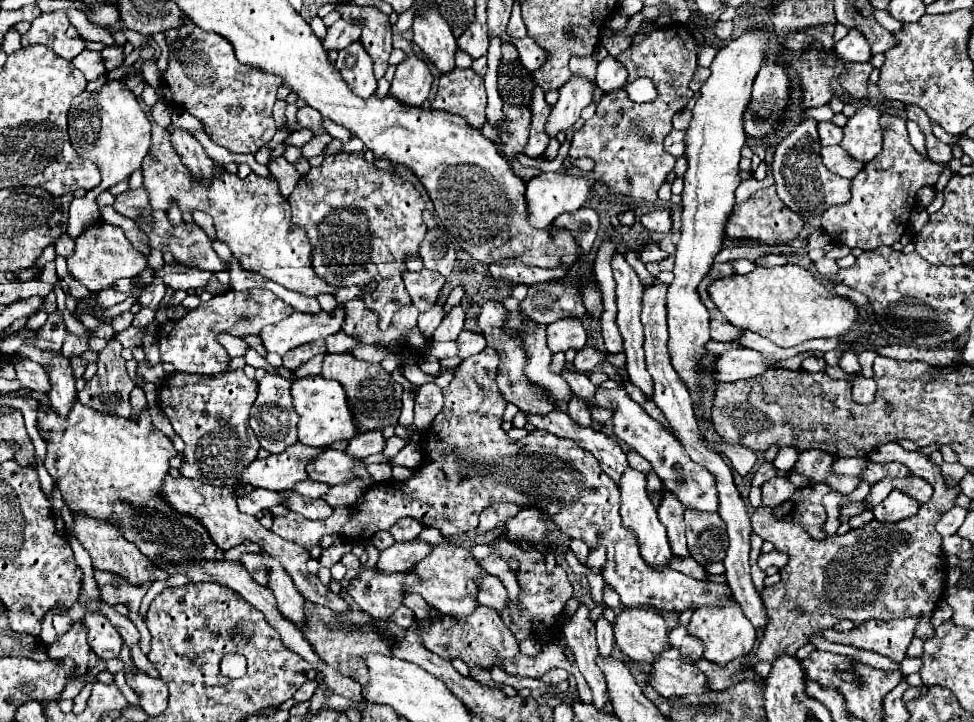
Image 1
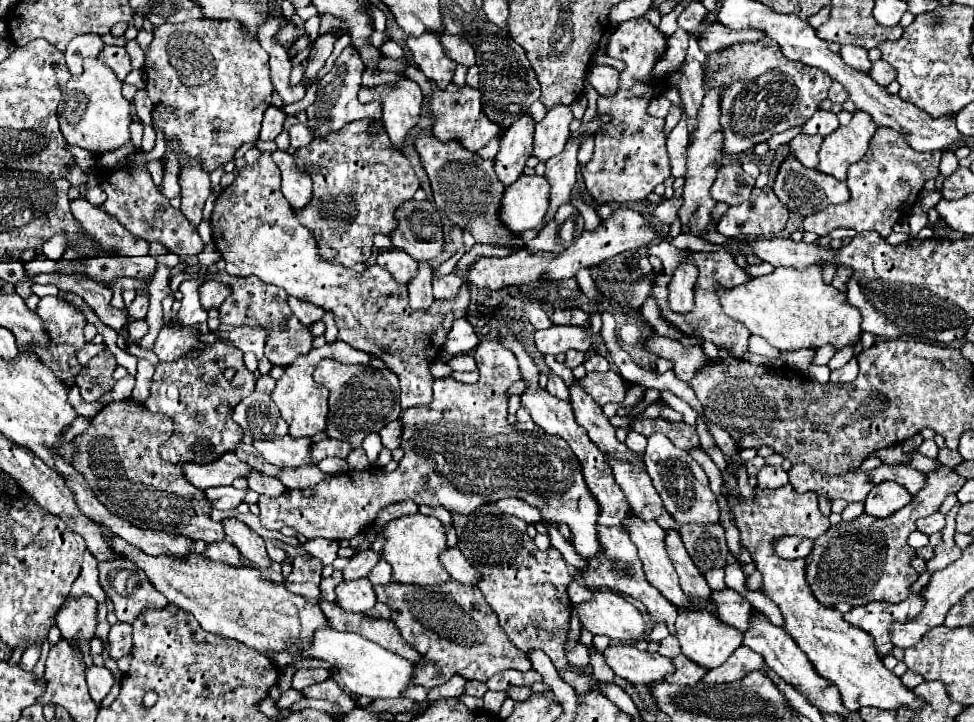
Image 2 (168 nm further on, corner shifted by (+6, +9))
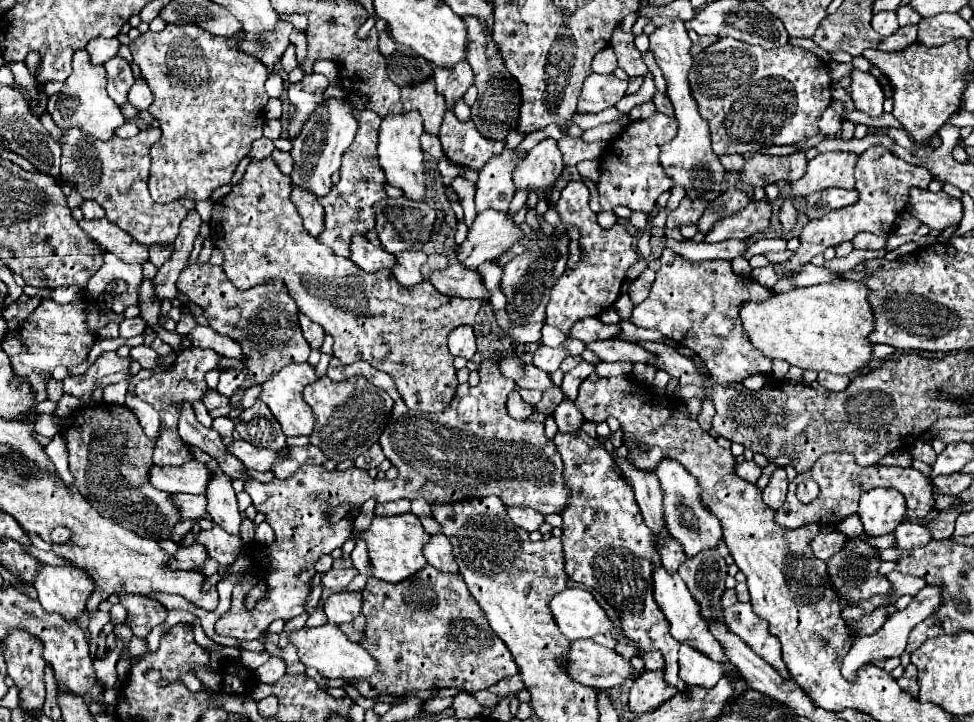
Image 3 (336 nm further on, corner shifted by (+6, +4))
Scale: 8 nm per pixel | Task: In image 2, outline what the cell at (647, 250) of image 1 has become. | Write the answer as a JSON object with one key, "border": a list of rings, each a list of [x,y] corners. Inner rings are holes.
{"border":[[[660,241],[658,245],[652,245],[648,249],[648,255],[658,255],[662,259],[662,263],[664,263],[664,279],[656,279],[654,281],[654,289],[652,289],[652,297],[658,303],[662,319],[668,321],[670,325],[674,325],[684,335],[700,337],[700,339],[710,339],[718,349],[726,349],[730,359],[746,361],[750,333],[748,333],[748,329],[740,321],[728,317],[720,309],[720,301],[718,301],[718,287],[722,287],[722,289],[734,289],[736,285],[742,285],[742,283],[746,283],[750,279],[750,275],[746,275],[746,271],[740,269],[734,263],[734,257],[728,257],[728,253],[724,253],[724,251],[716,251],[716,253],[686,253],[686,251],[680,251],[680,249],[676,249],[674,245],[670,245],[666,241]],[[686,255],[692,257],[694,265],[698,267],[698,281],[694,285],[694,307],[688,313],[674,313],[670,309],[670,305],[668,305],[668,289],[666,287],[670,283],[672,273],[682,265],[682,261],[686,259]]]}

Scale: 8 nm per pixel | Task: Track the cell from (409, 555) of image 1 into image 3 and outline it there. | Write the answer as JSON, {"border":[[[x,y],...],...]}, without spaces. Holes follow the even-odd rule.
{"border":[[[342,568],[342,570],[328,570],[324,576],[322,576],[322,584],[332,588],[332,590],[342,590],[346,588],[352,578],[356,576],[356,570],[354,568]]]}

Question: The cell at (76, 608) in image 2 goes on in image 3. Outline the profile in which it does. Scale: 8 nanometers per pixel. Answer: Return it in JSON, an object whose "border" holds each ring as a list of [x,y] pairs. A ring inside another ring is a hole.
{"border":[[[62,566],[38,568],[34,588],[44,610],[58,612],[68,622],[80,620],[92,594],[92,582],[84,572]]]}

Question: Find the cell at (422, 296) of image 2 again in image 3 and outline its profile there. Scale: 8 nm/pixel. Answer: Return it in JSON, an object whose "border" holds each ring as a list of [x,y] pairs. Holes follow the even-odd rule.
{"border":[[[406,250],[406,252],[400,252],[396,256],[396,260],[398,260],[398,264],[392,270],[392,274],[400,282],[400,286],[416,286],[422,280],[420,268],[426,262],[426,254],[424,252]]]}

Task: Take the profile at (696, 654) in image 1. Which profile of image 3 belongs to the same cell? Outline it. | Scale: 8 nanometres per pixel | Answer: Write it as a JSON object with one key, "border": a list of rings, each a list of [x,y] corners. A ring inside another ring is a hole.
{"border":[[[658,650],[646,652],[646,654],[642,654],[642,658],[644,658],[644,668],[646,670],[662,670],[664,668],[664,658]]]}

